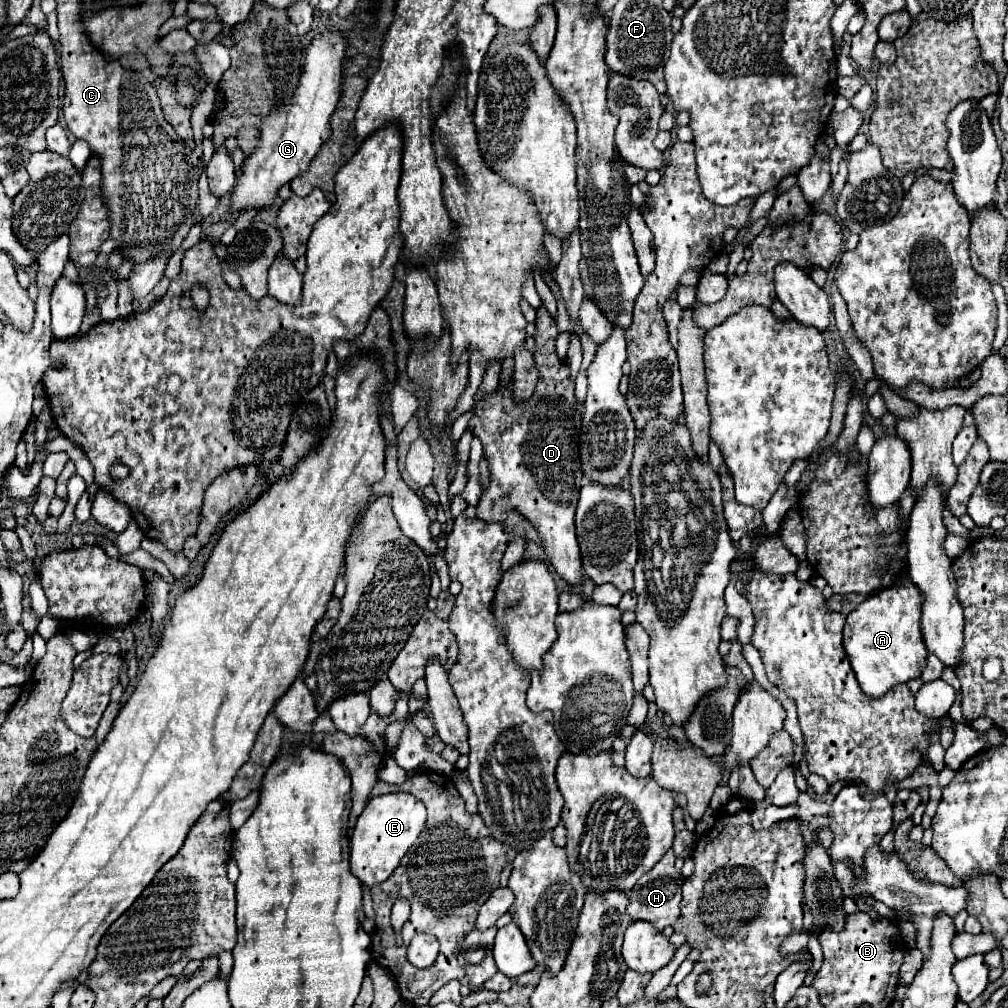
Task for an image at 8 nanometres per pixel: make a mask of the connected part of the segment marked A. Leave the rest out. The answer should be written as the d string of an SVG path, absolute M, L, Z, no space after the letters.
M904 580L866 598L844 624L844 650L856 674L862 692L870 698L882 698L896 684L908 682L922 674L926 666L926 646L920 634L922 596L918 588Z

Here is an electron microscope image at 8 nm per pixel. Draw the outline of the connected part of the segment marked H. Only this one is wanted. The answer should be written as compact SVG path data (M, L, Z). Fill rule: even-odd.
M668 852L646 876L642 876L638 880L638 884L630 890L628 898L630 904L626 906L626 914L634 920L646 920L650 924L654 924L654 928L658 928L660 932L666 926L672 926L678 916L680 916L680 900L682 900L682 874L674 868L674 854Z

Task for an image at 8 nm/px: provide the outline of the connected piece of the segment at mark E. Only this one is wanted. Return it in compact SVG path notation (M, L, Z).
M404 792L372 798L358 816L358 822L350 838L352 874L368 888L390 878L394 868L400 864L402 856L410 850L410 846L416 842L424 826L426 826L426 806L418 798Z

